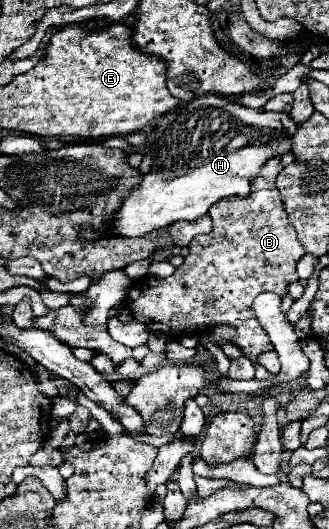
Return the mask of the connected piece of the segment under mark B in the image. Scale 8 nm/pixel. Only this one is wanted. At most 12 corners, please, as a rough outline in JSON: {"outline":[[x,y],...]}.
{"outline":[[275,178],[209,210],[169,278],[137,278],[127,308],[151,332],[235,328],[257,366],[253,312],[283,298],[307,254]]}

